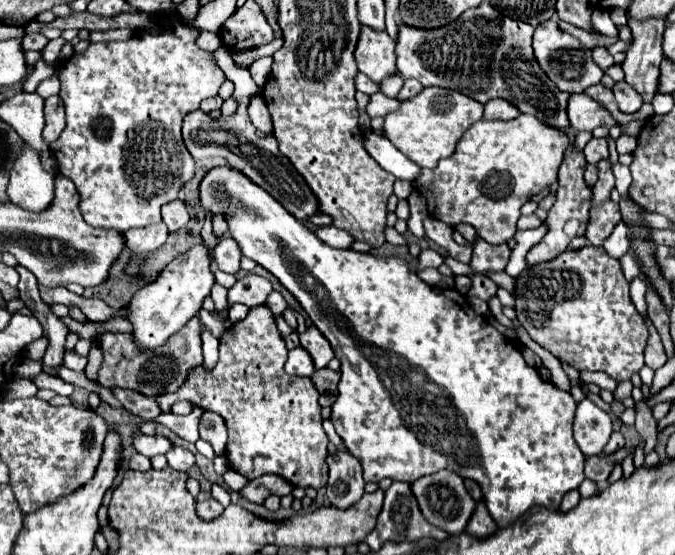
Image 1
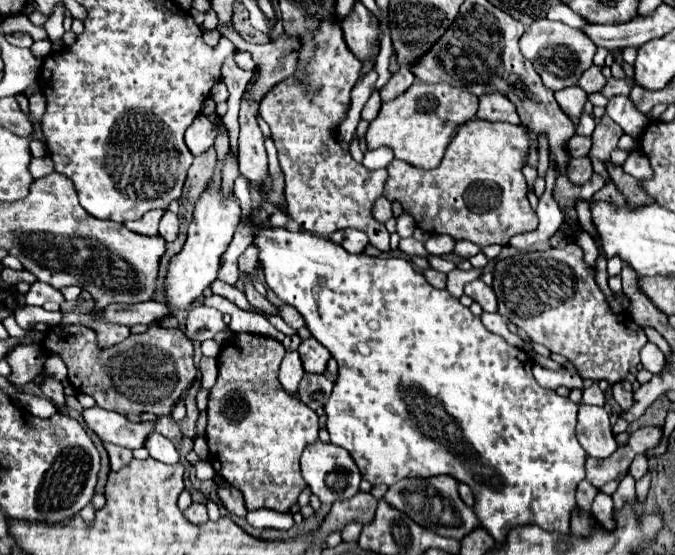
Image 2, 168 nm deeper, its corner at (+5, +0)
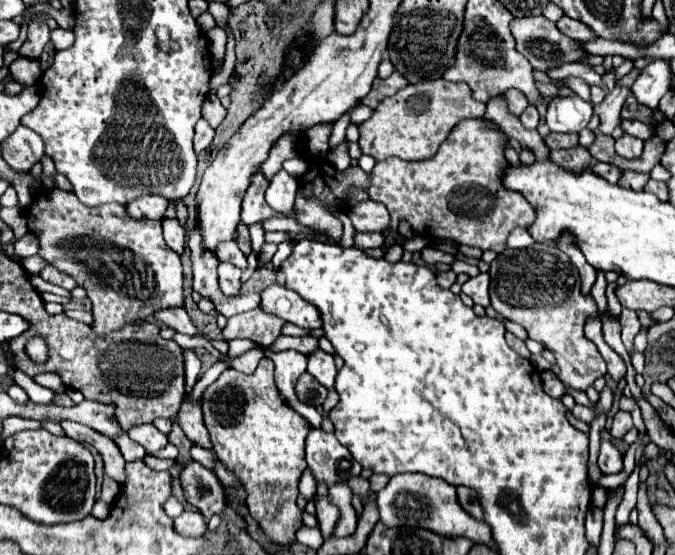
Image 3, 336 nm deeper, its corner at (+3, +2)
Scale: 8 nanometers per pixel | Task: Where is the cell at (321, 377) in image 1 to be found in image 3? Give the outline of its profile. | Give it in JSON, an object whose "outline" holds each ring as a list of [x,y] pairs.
{"outline":[[[307,372],[301,374],[301,378],[297,380],[297,396],[301,402],[311,404],[311,406],[321,406],[329,394],[329,390],[325,386],[321,386],[313,376],[309,376]]]}

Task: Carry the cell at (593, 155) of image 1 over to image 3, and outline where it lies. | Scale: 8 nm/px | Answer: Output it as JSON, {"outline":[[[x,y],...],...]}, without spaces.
{"outline":[[[549,134],[549,138],[545,140],[545,144],[549,148],[571,148],[571,146],[579,146],[579,134]]]}

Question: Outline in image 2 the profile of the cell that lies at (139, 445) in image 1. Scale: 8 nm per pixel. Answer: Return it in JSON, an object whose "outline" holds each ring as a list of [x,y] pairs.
{"outline":[[[99,406],[83,410],[83,424],[95,432],[103,442],[111,442],[117,446],[125,446],[129,450],[141,448],[147,432],[153,430],[153,424],[141,422],[135,424],[117,412],[103,410]]]}

